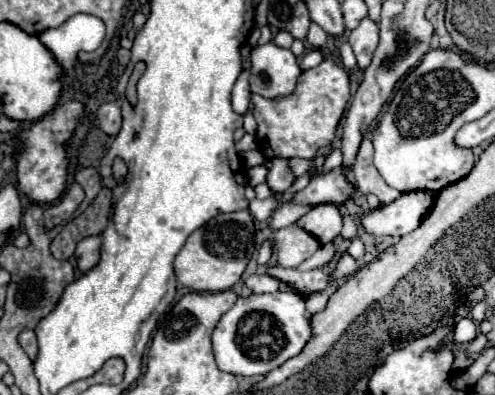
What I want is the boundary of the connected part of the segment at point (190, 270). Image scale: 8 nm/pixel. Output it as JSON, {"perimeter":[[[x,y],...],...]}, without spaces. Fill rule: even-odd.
{"perimeter":[[[248,210],[218,214],[198,230],[194,230],[174,260],[174,272],[180,286],[194,292],[222,292],[232,288],[254,252],[254,220]]]}

